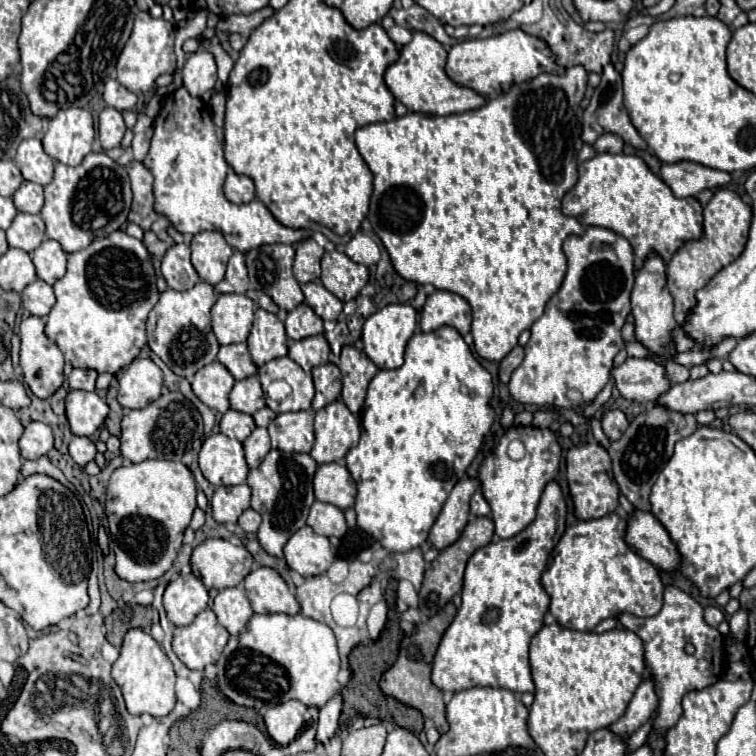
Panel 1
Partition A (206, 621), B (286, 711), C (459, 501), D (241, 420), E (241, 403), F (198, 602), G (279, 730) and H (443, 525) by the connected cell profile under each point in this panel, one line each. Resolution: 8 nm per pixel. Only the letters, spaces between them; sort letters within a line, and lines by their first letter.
A
B G
C H
D
E
F

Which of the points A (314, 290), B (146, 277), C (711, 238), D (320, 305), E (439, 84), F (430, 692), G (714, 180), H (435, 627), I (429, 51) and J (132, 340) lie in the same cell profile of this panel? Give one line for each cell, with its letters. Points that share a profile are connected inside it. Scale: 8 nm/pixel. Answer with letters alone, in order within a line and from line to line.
A D
B J
C
E I
F H
G

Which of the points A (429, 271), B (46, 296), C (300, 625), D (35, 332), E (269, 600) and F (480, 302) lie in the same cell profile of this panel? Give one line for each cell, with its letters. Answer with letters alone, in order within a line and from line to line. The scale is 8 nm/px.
A F
B
C
D
E

